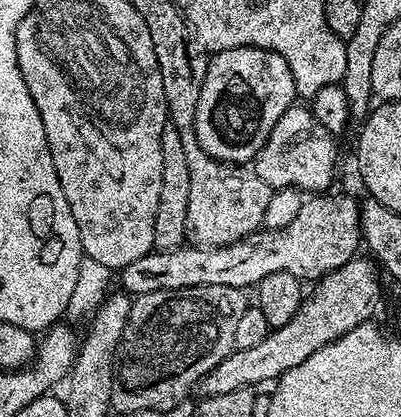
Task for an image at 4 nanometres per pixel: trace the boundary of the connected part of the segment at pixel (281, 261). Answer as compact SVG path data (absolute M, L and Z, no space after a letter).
M319 193L308 198L301 205L301 213L297 213L297 221L289 221L289 225L278 227L272 231L266 229L254 231L251 235L241 237L241 241L233 241L229 245L220 247L184 245L173 251L152 249L145 257L137 257L137 261L122 268L122 290L135 295L144 295L150 291L161 291L164 287L189 289L201 285L229 285L240 289L251 289L261 281L261 277L269 277L269 273L278 271L293 273L304 281L318 280L341 265L345 265L350 259L356 258L358 251L355 250L361 247L360 200L358 198L355 200L351 195L331 194Z

